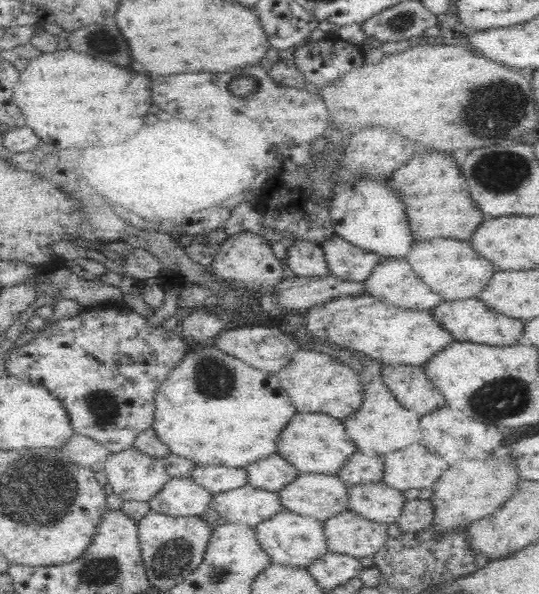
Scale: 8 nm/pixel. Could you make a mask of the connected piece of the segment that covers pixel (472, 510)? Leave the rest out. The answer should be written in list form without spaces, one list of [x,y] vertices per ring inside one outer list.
[[[503,450],[503,455],[486,458],[461,458],[450,464],[433,484],[428,496],[435,507],[435,528],[457,530],[495,513],[517,491],[521,479],[519,464],[514,454]]]

